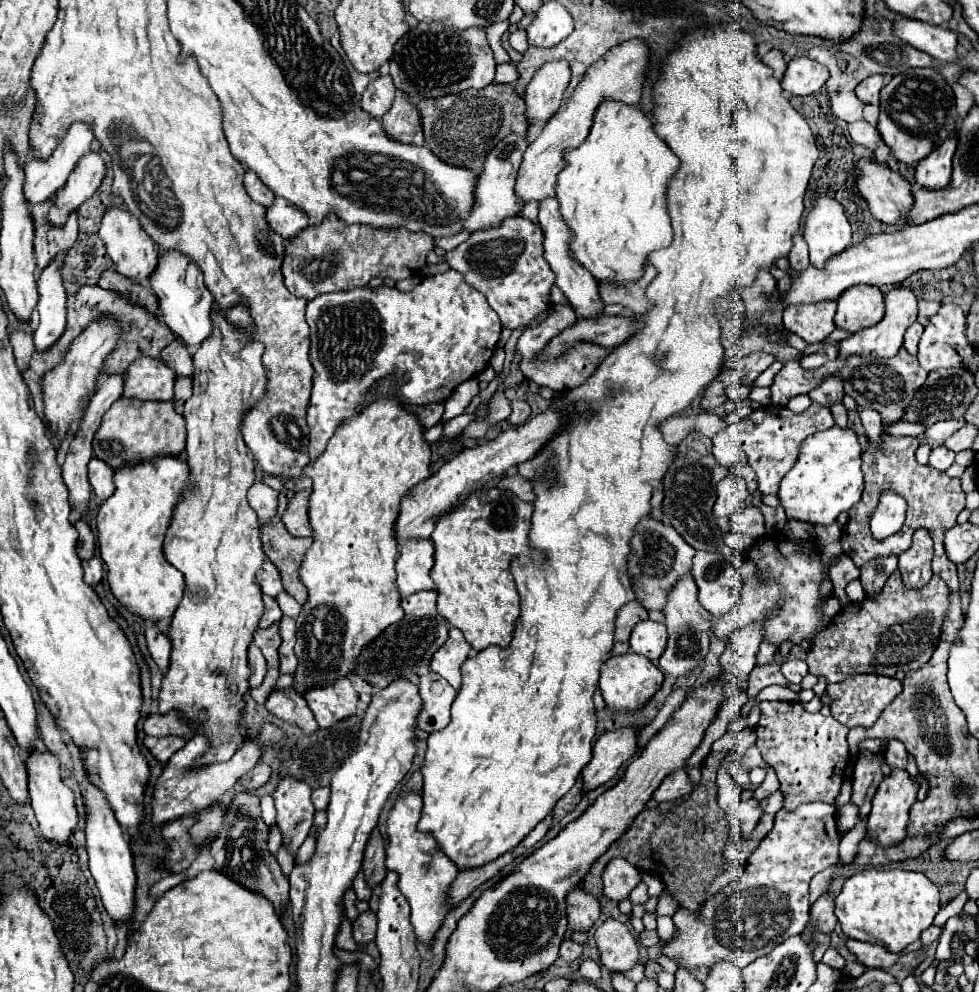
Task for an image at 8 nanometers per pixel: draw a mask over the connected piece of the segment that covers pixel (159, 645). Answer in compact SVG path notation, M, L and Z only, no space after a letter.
M156 626L146 630L146 644L148 644L148 652L152 656L152 660L156 662L156 666L166 672L168 662L170 662L170 640L166 634L162 634Z

